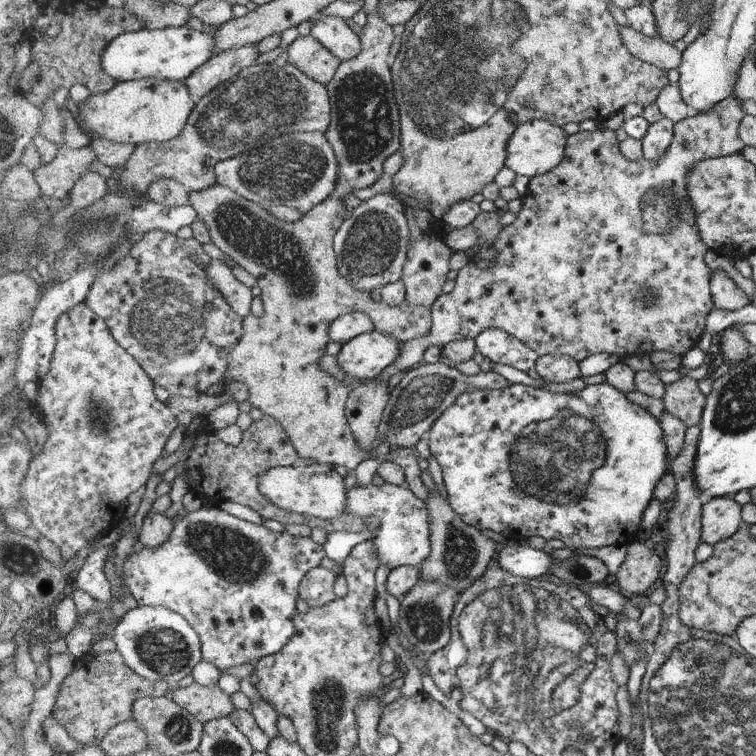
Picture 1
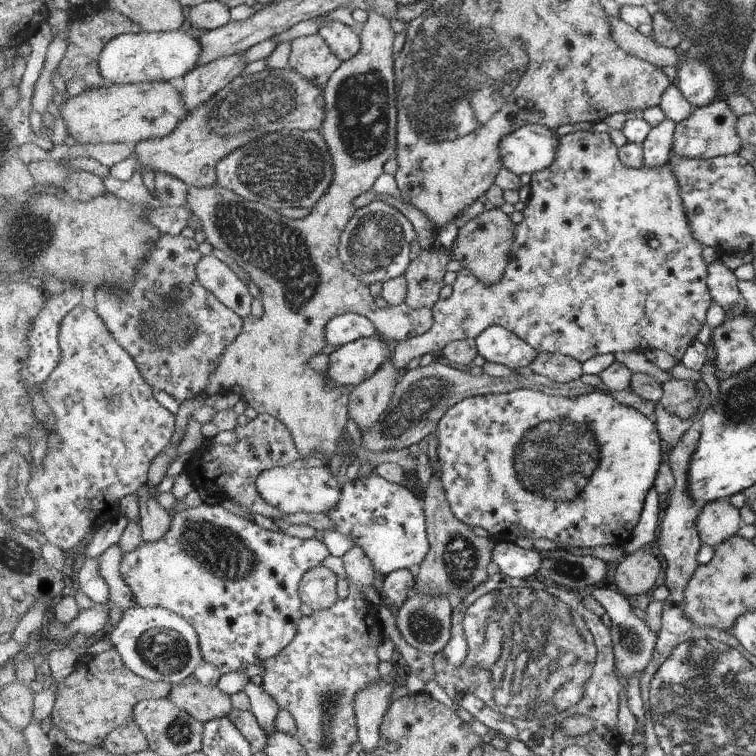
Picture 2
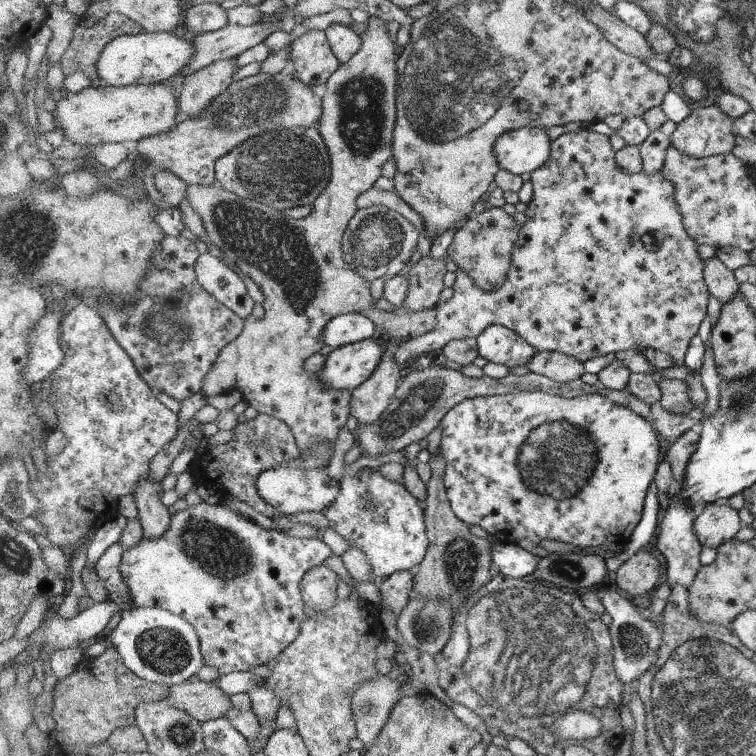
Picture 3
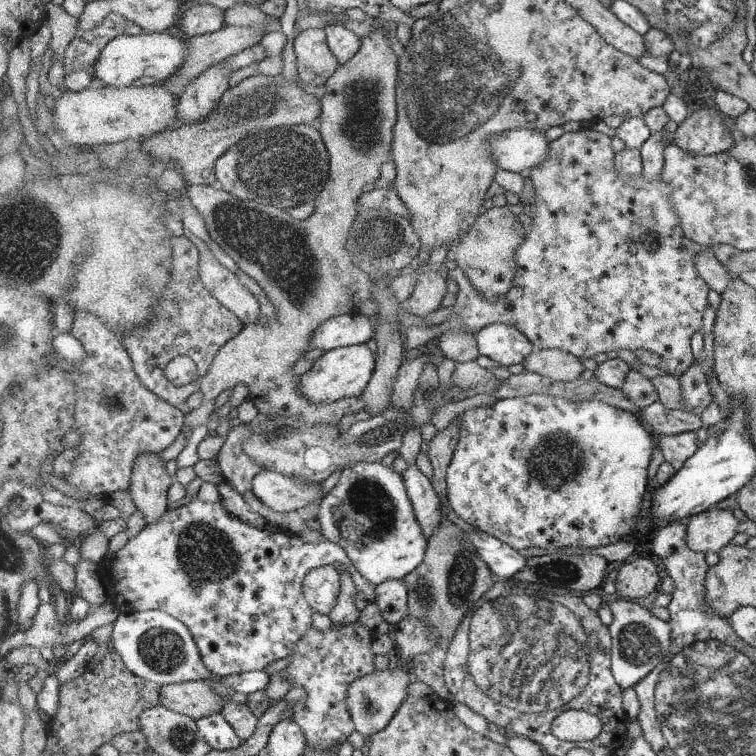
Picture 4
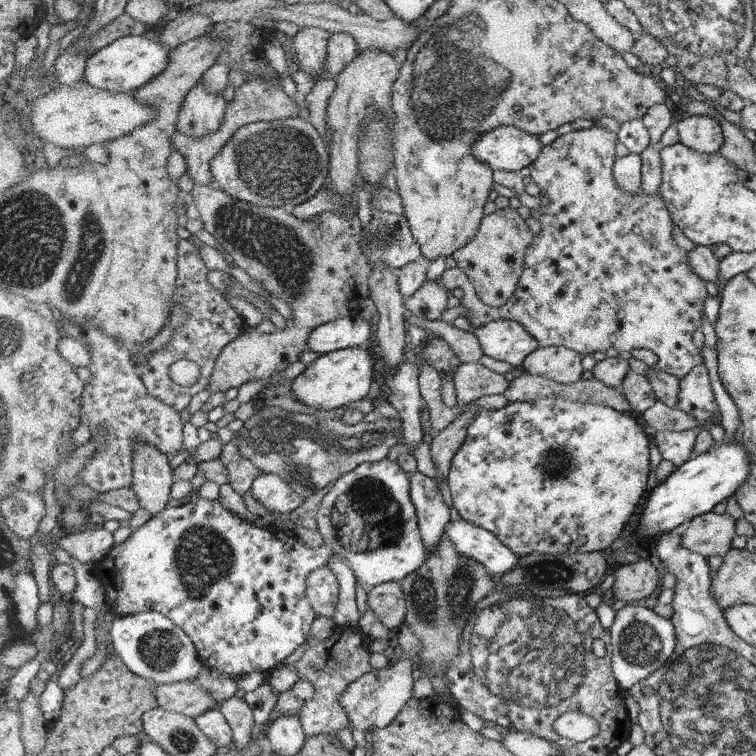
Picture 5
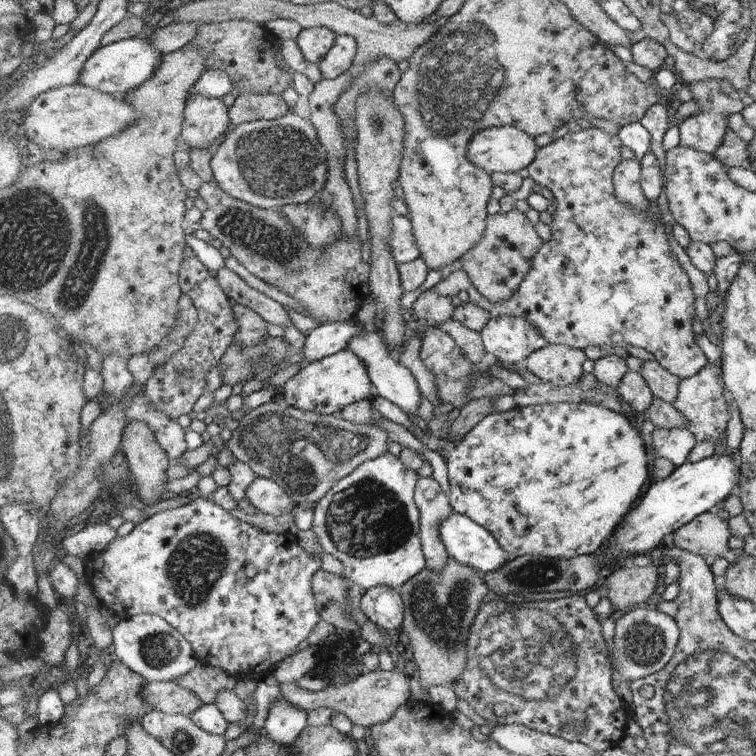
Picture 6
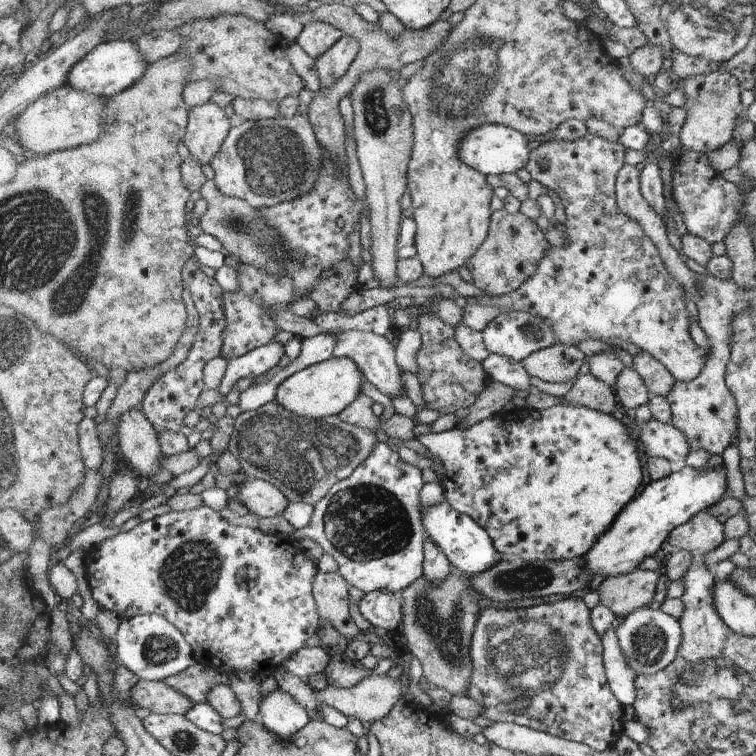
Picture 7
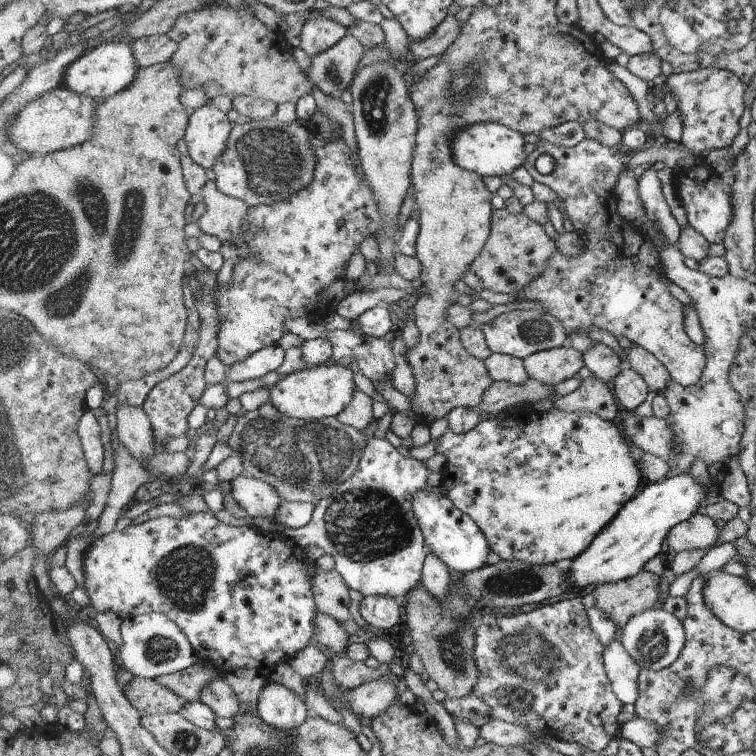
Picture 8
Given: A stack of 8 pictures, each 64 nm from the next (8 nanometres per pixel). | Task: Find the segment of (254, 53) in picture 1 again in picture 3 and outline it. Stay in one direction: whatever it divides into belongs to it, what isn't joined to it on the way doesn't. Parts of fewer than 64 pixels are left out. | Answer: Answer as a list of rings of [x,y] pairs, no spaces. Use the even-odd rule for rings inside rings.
[[[219,60],[186,78],[179,94],[182,118],[200,118],[215,99],[222,96],[222,92],[232,84],[232,74],[238,69],[234,60]]]

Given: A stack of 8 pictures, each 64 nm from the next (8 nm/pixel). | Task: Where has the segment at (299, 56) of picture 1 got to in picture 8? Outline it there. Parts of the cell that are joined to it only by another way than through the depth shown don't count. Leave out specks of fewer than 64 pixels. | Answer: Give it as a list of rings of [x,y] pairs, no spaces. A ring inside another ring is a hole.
[[[315,14],[300,30],[300,46],[309,57],[321,55],[348,34],[348,28],[328,17]]]

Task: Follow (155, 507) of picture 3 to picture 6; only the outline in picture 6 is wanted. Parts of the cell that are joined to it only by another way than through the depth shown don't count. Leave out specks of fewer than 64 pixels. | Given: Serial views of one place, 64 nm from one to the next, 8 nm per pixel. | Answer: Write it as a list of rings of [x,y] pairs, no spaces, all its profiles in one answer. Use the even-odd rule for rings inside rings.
[[[141,420],[128,421],[123,429],[120,447],[130,462],[133,484],[142,501],[146,505],[154,505],[167,498],[170,495],[168,487],[172,482],[168,470],[174,462],[156,439],[151,427]]]

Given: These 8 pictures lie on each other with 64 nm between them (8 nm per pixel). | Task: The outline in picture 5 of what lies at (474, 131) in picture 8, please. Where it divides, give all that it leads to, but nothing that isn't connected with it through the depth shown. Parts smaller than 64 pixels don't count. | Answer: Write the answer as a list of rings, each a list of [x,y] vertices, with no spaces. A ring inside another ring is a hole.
[[[511,125],[486,132],[472,148],[473,155],[478,162],[488,165],[493,171],[506,172],[519,172],[523,168],[529,167],[538,159],[543,150],[544,146],[540,142],[539,136],[532,136],[532,134]]]

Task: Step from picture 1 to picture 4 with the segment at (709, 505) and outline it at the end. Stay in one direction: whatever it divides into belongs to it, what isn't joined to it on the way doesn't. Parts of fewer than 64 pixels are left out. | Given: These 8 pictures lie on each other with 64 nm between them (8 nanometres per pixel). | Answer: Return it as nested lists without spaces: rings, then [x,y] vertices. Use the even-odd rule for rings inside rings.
[[[714,508],[691,516],[686,528],[686,544],[694,552],[720,552],[738,533],[741,522],[731,509]]]

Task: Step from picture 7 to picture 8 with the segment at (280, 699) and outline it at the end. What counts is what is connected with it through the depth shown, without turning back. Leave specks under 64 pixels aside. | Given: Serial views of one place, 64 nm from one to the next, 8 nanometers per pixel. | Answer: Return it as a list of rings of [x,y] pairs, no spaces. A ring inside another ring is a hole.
[[[274,682],[266,684],[262,690],[256,714],[276,732],[298,729],[311,716],[304,701],[288,688]]]

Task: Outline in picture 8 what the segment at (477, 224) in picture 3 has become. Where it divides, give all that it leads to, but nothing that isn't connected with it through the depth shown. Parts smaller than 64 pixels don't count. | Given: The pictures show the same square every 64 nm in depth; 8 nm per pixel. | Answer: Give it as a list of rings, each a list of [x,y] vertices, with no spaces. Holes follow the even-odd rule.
[[[493,210],[492,234],[469,270],[480,279],[482,289],[500,294],[517,293],[543,272],[545,263],[556,251],[555,242],[543,226],[527,218],[523,212]]]

